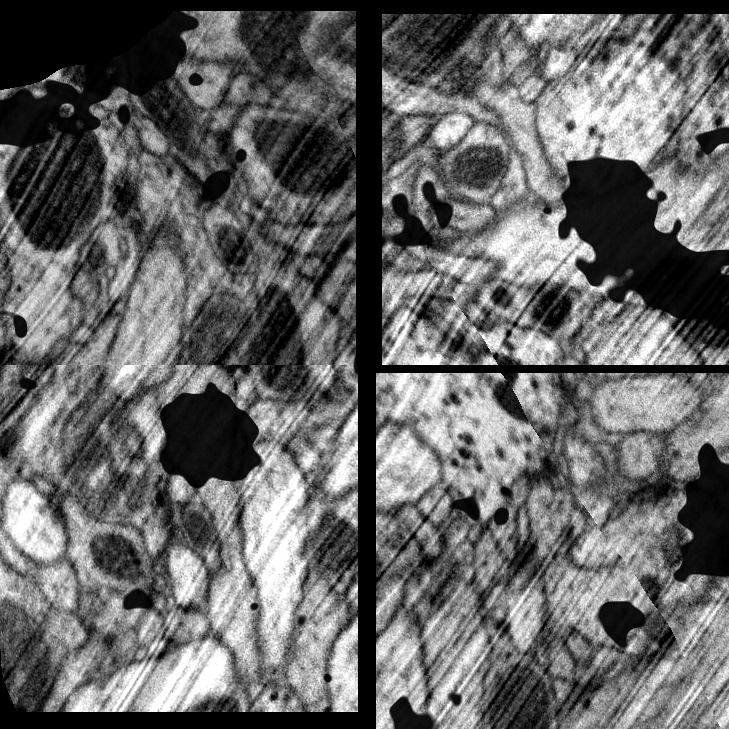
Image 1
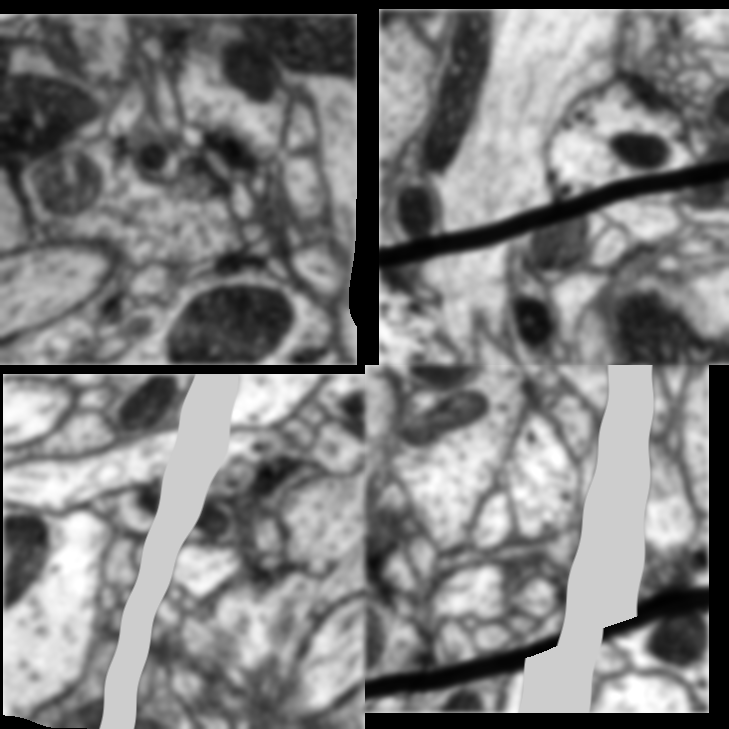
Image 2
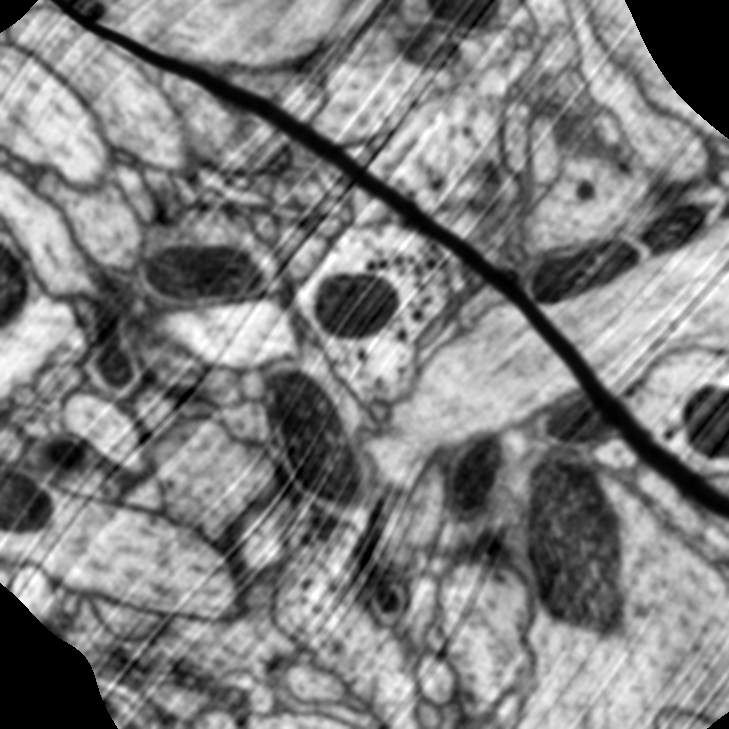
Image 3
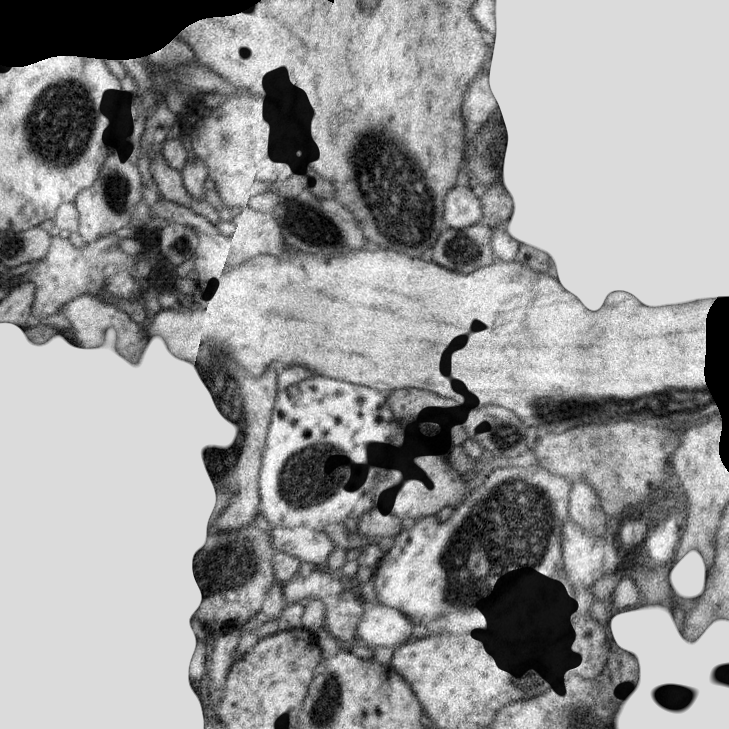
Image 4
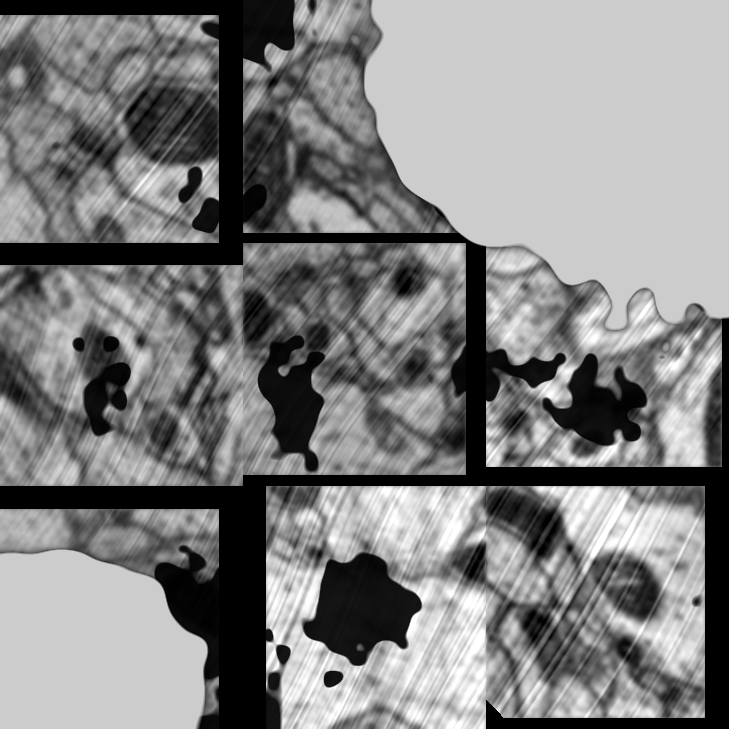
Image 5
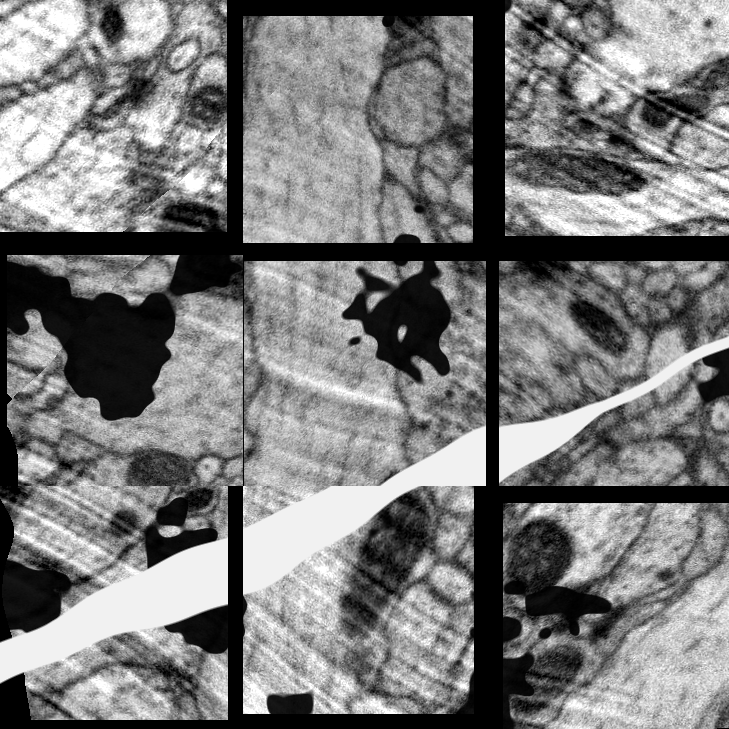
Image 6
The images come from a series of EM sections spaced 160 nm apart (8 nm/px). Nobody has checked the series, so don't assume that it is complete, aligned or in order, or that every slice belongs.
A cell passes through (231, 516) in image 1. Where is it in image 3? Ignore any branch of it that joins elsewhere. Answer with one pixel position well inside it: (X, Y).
(228, 479)

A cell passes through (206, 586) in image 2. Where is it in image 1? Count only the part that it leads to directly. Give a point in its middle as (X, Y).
(191, 578)

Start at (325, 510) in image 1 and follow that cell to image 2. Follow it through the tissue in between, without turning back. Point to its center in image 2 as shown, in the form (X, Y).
(138, 405)

